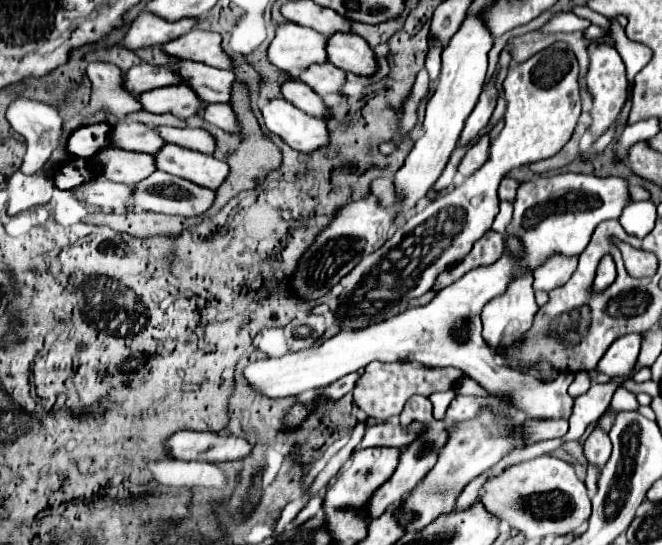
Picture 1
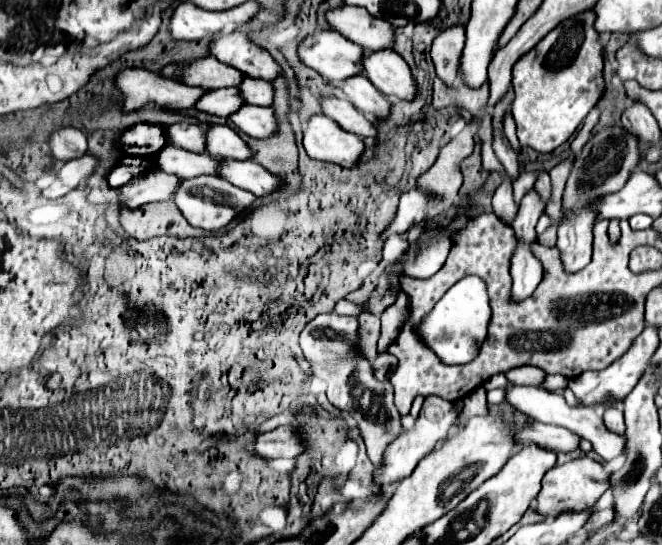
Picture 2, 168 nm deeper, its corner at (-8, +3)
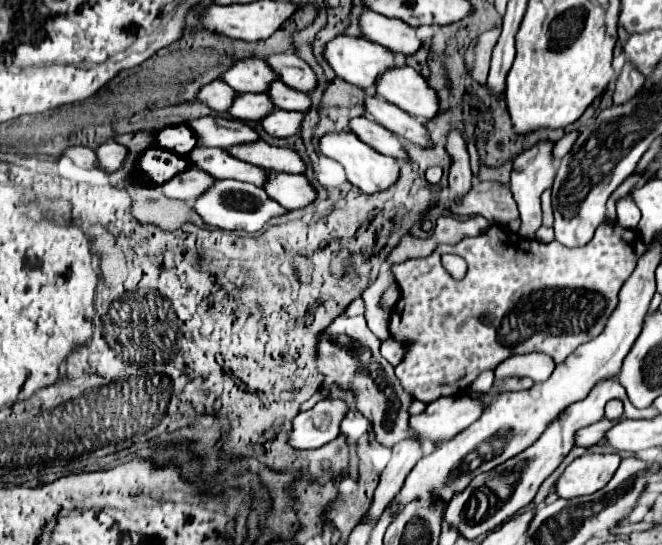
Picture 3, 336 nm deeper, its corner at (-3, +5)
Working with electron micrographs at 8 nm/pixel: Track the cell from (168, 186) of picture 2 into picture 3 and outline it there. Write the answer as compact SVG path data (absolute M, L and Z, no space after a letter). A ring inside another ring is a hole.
M186 169L186 173L180 173L178 177L172 177L170 183L160 185L160 191L166 197L176 197L182 201L194 201L198 199L202 193L206 193L206 189L210 189L214 185L214 177L210 173L204 173L202 169Z

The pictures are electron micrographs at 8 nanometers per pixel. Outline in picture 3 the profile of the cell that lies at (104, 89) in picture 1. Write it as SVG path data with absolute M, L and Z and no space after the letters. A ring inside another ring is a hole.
M212 81L206 87L202 87L198 93L198 101L208 103L208 107L218 113L226 113L234 103L234 99L236 99L236 91L224 81Z

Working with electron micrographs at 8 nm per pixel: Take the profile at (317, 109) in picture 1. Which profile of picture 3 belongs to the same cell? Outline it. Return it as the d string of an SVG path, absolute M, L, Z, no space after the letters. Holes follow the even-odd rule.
M356 117L354 121L350 121L350 127L366 145L376 149L378 153L400 159L400 161L408 159L404 143L394 133L390 133L388 129L378 125L376 121L366 119L366 117Z

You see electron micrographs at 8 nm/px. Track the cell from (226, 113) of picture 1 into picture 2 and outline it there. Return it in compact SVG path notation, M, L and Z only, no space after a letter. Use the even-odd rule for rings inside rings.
M243 105L229 117L243 133L255 139L263 139L275 131L275 117L271 107L257 107L257 105Z

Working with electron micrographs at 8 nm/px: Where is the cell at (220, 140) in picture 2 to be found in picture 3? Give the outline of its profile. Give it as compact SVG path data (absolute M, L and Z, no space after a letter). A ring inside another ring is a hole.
M254 141L254 145L236 145L228 151L230 155L250 161L254 165L262 165L264 169L278 171L278 173L306 173L306 163L294 149L274 147L266 141Z

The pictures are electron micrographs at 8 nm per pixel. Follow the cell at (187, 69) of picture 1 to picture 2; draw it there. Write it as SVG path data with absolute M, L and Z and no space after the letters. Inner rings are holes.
M243 77L241 83L237 85L237 89L245 103L261 105L261 107L271 107L271 103L273 103L273 87L269 81Z

